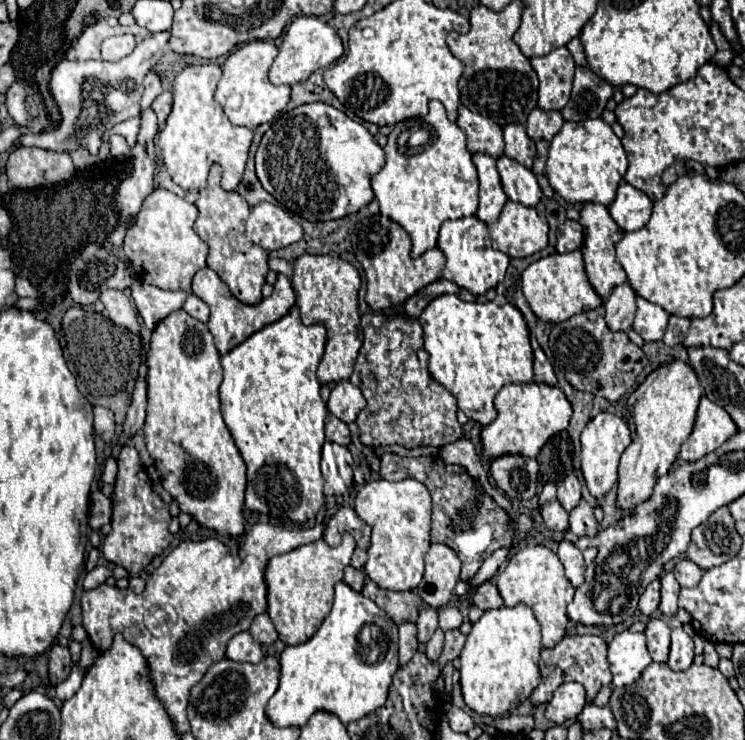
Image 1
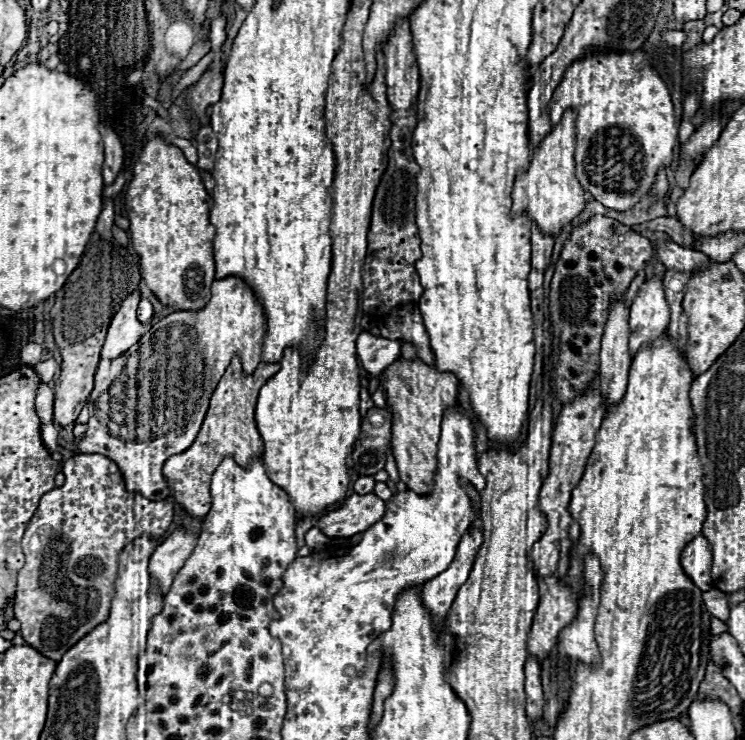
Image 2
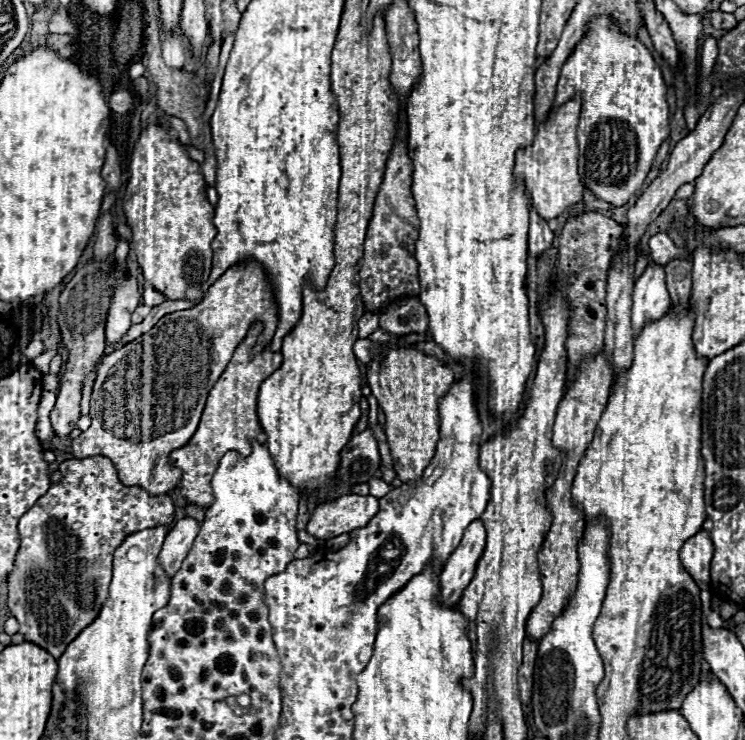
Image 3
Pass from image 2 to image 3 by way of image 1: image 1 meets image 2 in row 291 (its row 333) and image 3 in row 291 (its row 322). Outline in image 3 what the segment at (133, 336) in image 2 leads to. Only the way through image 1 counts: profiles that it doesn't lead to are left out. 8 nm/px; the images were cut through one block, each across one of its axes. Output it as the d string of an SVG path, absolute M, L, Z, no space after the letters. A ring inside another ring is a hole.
M132 276L120 280L120 286L114 290L108 320L106 320L106 344L112 346L122 340L122 336L132 326L132 310L140 304L142 294L138 290L138 282Z

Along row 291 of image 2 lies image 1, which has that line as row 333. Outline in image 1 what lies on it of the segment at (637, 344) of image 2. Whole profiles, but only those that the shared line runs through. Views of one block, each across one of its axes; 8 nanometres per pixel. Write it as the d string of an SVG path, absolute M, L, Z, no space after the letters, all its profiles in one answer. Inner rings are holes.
M638 296L636 302L638 302L638 310L636 310L636 318L634 318L634 330L646 342L660 340L664 336L664 330L668 324L668 312L664 308L660 308L658 304L644 300L642 296Z

